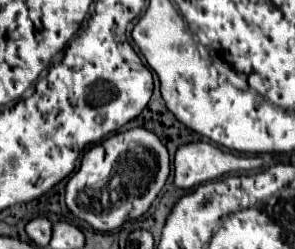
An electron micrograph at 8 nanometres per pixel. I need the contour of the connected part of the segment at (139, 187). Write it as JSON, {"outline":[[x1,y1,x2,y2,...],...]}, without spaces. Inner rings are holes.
{"outline":[[134,127,124,133,110,135,102,143,88,149,80,161,80,169,66,185,66,207,92,229,108,233,124,221,146,213,162,191,170,173,170,157,162,141,148,129]]}

